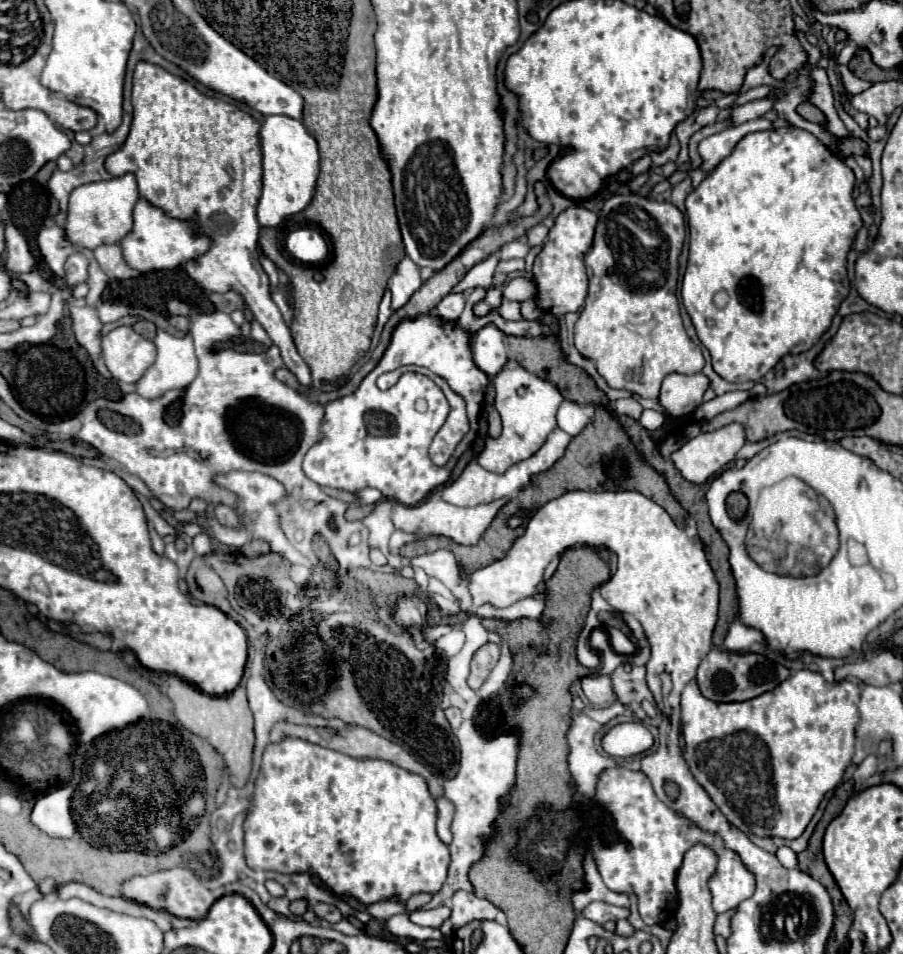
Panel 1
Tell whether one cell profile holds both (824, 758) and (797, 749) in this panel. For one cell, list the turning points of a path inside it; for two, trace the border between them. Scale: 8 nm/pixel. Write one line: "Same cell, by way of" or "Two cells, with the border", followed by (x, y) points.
Same cell, by way of (811, 755)

